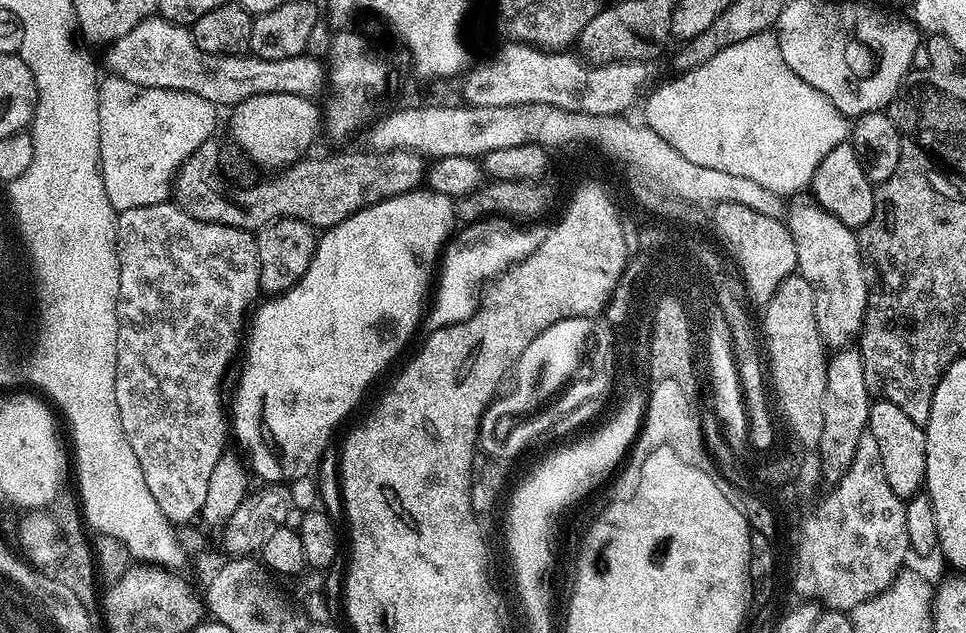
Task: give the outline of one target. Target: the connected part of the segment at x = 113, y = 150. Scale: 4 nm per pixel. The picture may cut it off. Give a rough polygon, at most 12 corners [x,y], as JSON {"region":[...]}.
{"region":[[99,81],[99,154],[117,212],[165,203],[211,139],[189,91]]}

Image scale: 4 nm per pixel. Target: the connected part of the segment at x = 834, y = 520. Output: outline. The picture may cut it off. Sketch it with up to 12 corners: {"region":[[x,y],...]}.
{"region":[[867,430],[798,544],[796,585],[845,614],[910,556]]}

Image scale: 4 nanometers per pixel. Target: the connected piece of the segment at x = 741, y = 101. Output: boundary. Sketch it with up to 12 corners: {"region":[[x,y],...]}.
{"region":[[775,31],[649,94],[689,160],[807,189],[849,117]]}

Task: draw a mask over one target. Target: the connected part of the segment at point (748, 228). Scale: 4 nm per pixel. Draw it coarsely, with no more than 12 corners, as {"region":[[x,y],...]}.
{"region":[[728,202],[717,212],[757,300],[797,271],[783,219]]}

